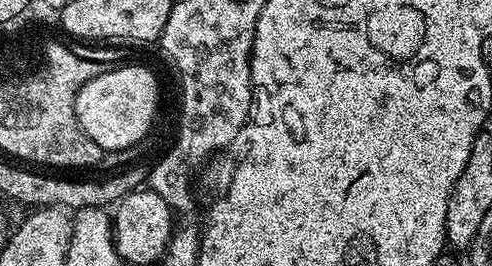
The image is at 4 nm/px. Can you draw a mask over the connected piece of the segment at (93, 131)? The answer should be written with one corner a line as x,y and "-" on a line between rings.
120,66
117,70
105,68
102,76
94,76
82,88
76,97
76,119
83,128
84,135
94,144
98,144
101,151
108,150
128,150
131,146
136,146
148,134
148,129
152,126
152,121
156,118
156,105
160,102
160,86
156,83
156,78
144,66

